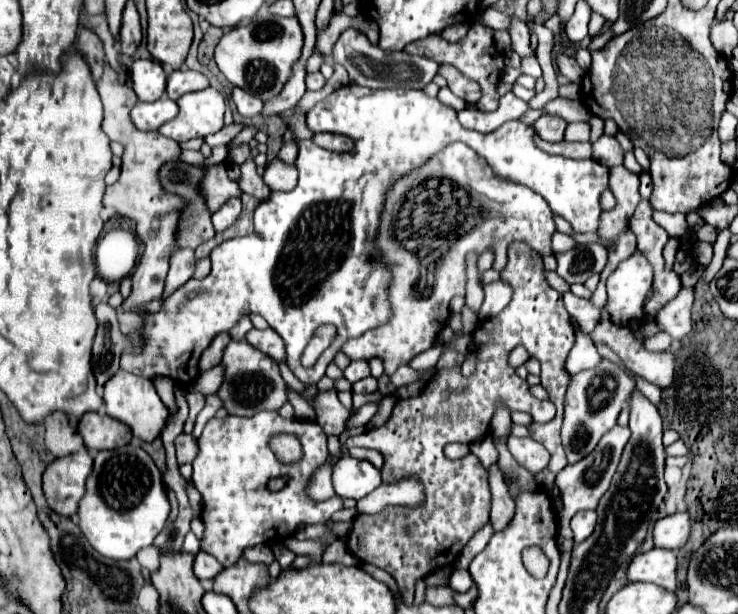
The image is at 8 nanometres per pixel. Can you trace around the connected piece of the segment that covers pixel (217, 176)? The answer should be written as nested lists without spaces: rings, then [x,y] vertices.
[[[226,164],[210,166],[204,172],[204,180],[200,182],[200,194],[204,196],[204,202],[210,212],[216,212],[226,200],[238,198],[240,188],[238,182],[232,182],[226,174]]]

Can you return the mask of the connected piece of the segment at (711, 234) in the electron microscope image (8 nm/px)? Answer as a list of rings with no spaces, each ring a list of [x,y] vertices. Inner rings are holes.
[[[704,224],[696,234],[698,234],[698,240],[704,240],[704,242],[714,244],[716,242],[716,236],[718,236],[718,228],[714,228],[710,224]]]

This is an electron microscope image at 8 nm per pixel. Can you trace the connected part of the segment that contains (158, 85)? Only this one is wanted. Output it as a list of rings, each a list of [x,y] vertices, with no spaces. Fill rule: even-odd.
[[[134,60],[130,66],[130,86],[140,102],[154,102],[166,90],[166,74],[156,60]]]

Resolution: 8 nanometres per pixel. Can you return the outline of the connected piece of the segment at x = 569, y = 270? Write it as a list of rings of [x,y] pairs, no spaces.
[[[578,244],[572,252],[556,256],[558,274],[568,282],[586,282],[592,274],[600,274],[608,260],[608,250],[600,244]]]

